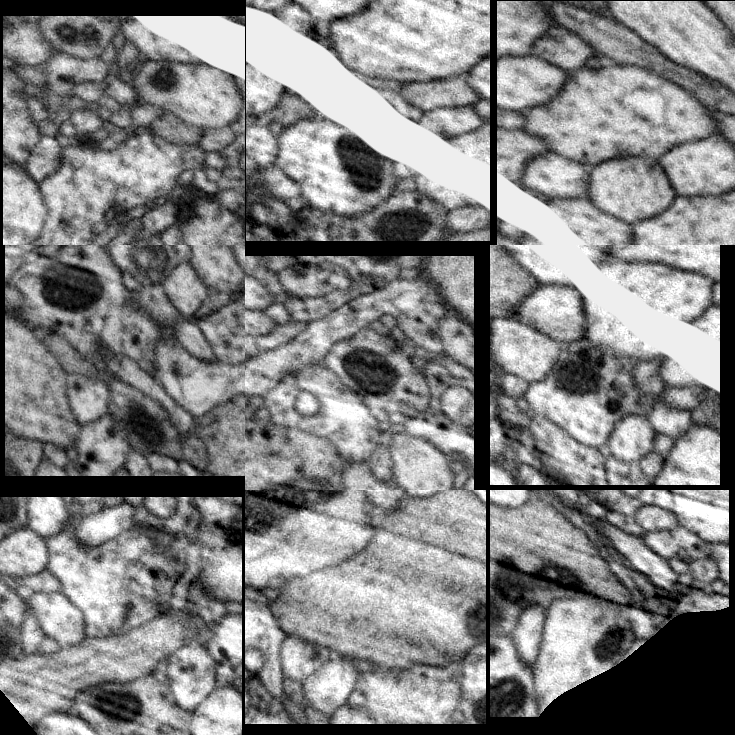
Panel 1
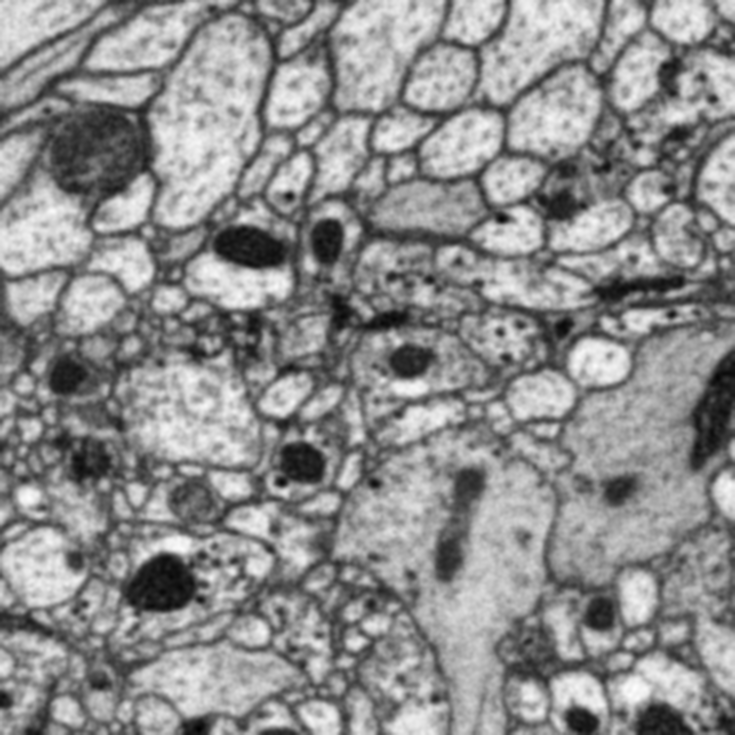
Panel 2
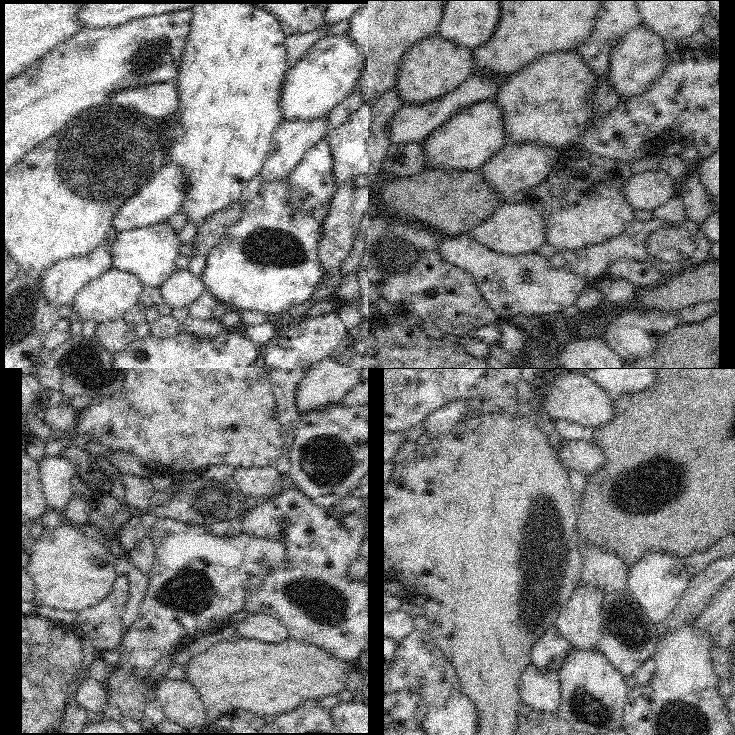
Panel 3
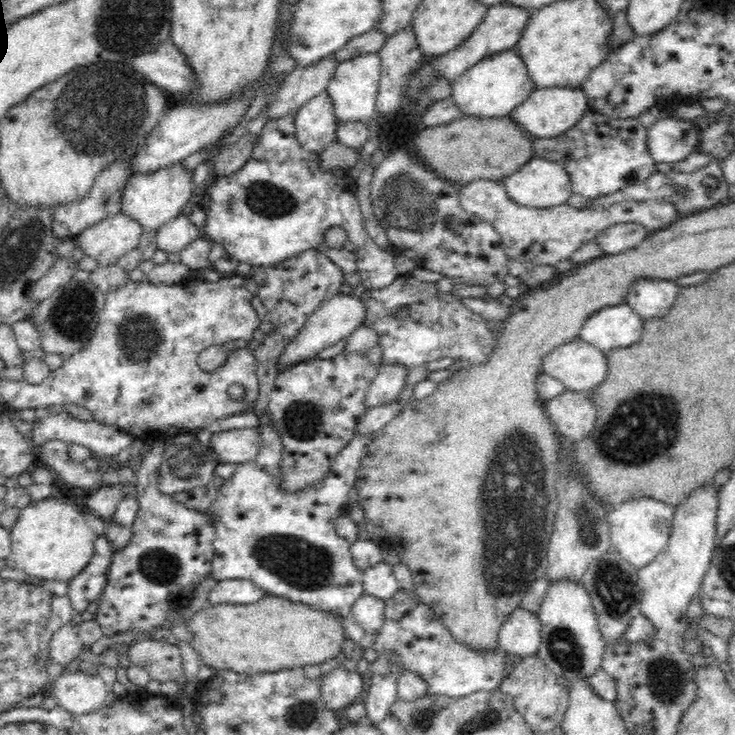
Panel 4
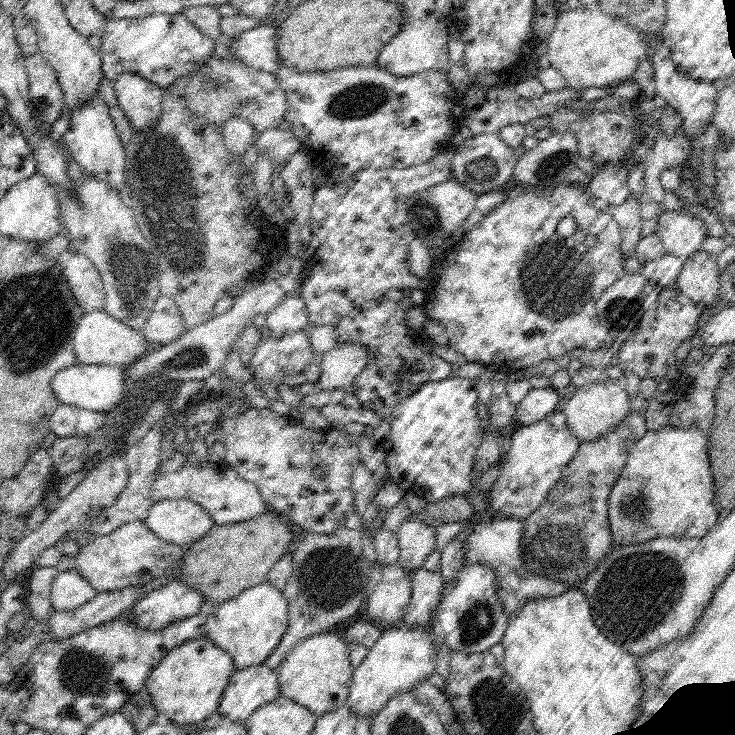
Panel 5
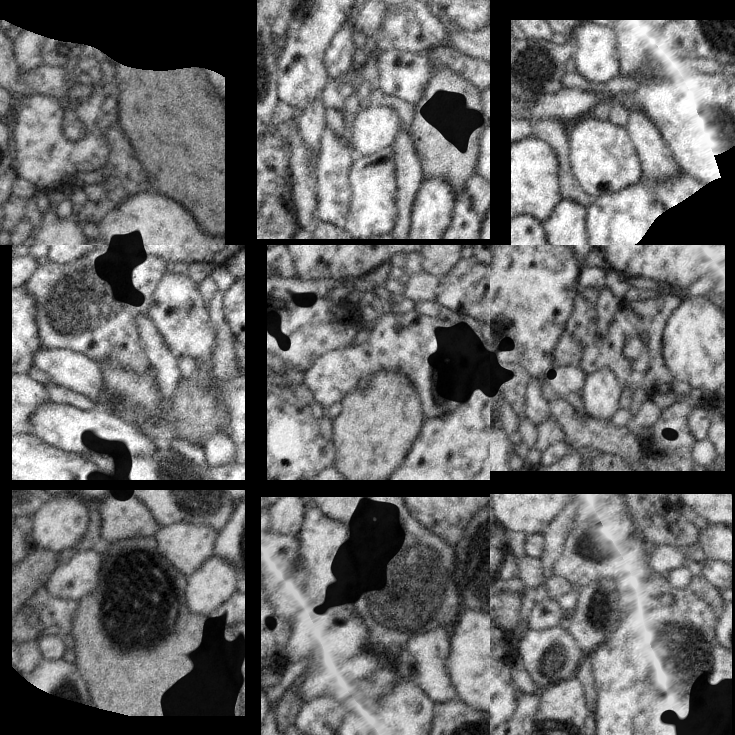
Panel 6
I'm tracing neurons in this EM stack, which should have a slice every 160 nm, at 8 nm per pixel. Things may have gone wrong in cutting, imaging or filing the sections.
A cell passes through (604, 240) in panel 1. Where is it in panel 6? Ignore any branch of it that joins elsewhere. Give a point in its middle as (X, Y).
(523, 178)

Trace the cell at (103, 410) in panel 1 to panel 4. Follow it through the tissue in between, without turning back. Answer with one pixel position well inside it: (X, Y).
(241, 591)

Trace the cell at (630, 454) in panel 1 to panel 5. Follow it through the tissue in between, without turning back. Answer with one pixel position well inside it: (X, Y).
(70, 591)

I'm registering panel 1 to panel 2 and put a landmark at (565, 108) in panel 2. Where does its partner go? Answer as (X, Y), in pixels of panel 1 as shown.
(680, 296)

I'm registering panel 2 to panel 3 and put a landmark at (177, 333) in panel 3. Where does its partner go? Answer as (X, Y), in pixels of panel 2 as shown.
(172, 330)

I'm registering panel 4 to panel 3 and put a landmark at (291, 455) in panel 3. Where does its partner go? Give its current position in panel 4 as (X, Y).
(265, 416)

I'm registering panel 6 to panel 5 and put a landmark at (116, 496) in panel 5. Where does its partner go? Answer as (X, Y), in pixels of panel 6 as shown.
(325, 151)

